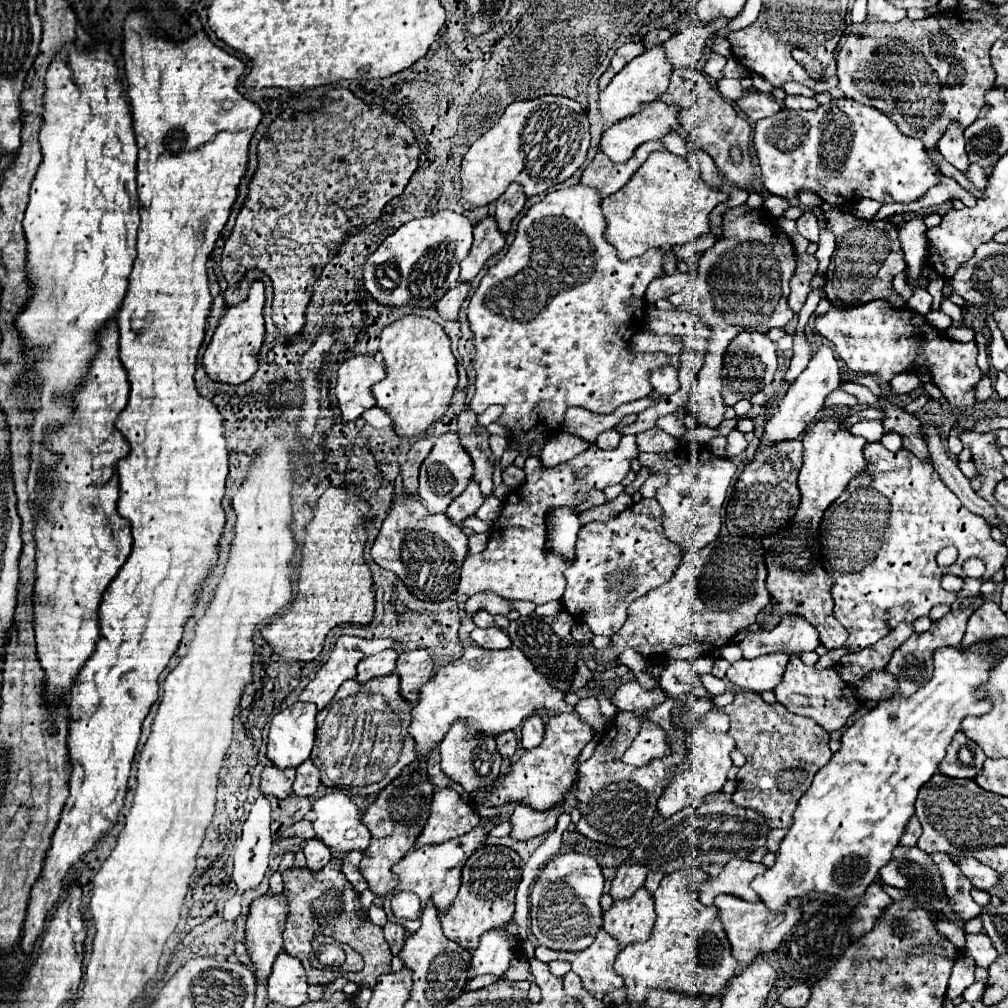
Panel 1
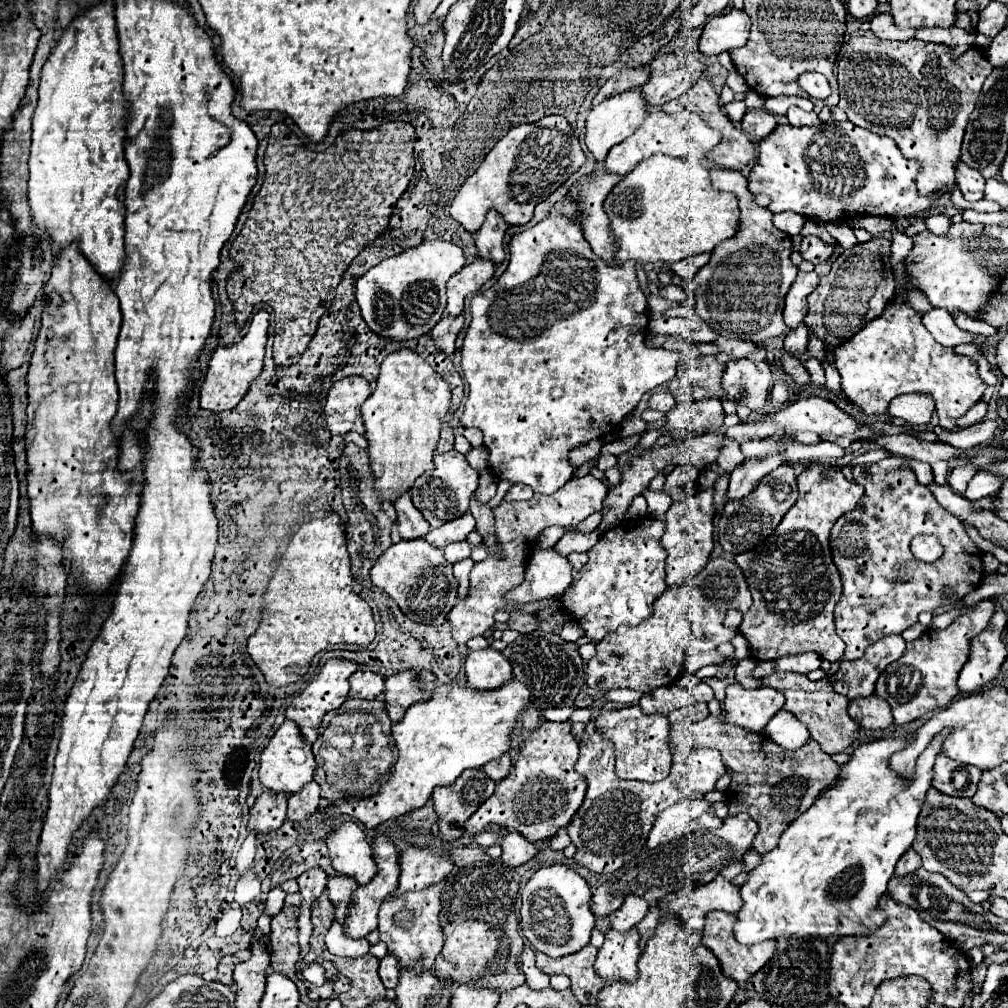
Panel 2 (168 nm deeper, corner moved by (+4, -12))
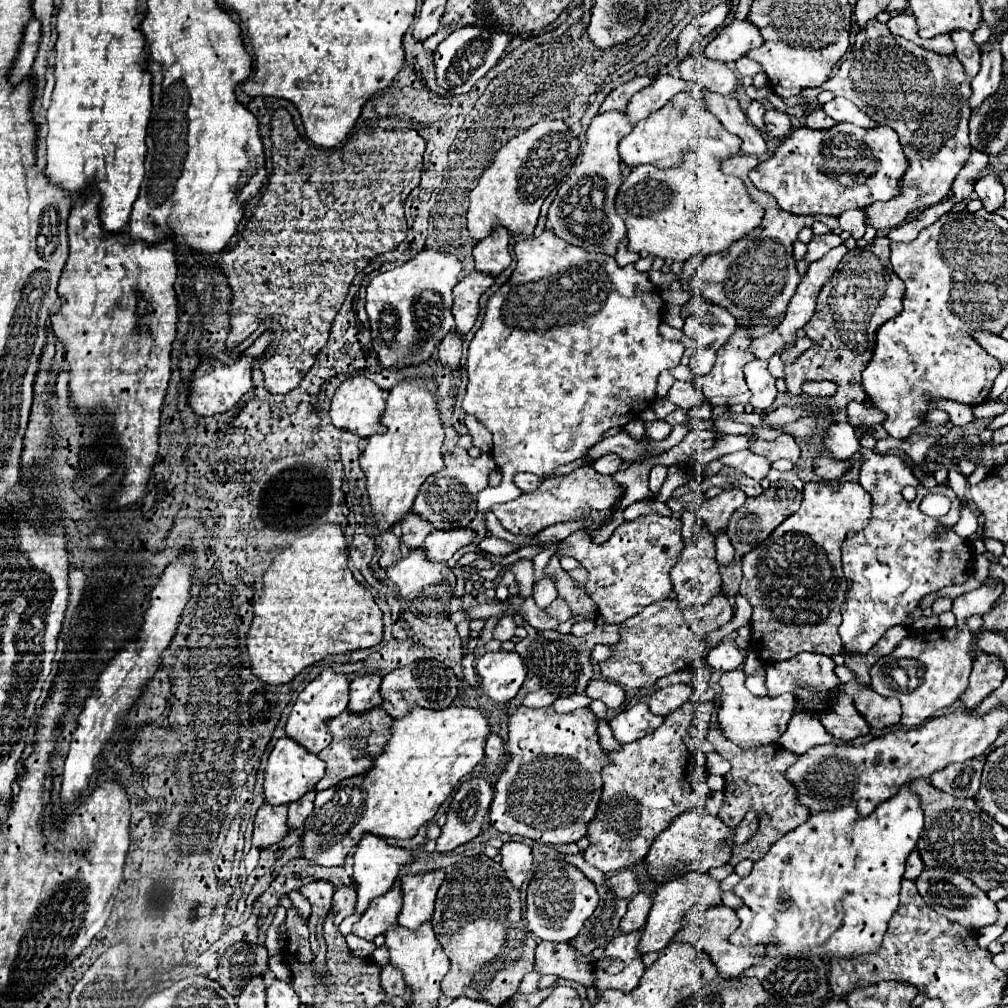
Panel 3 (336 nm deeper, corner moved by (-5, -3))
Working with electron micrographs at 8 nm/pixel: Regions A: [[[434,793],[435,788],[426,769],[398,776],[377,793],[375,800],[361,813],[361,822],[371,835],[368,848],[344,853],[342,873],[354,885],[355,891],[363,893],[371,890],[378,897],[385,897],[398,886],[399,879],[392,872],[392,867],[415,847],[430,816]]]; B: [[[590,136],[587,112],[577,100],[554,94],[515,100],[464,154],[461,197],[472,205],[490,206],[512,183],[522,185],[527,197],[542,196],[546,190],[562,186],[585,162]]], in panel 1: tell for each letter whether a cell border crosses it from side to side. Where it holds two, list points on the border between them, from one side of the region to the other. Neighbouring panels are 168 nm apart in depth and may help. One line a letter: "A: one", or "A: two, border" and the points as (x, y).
A: two, border (365, 851), (359, 862), (359, 869), (369, 889)
B: one

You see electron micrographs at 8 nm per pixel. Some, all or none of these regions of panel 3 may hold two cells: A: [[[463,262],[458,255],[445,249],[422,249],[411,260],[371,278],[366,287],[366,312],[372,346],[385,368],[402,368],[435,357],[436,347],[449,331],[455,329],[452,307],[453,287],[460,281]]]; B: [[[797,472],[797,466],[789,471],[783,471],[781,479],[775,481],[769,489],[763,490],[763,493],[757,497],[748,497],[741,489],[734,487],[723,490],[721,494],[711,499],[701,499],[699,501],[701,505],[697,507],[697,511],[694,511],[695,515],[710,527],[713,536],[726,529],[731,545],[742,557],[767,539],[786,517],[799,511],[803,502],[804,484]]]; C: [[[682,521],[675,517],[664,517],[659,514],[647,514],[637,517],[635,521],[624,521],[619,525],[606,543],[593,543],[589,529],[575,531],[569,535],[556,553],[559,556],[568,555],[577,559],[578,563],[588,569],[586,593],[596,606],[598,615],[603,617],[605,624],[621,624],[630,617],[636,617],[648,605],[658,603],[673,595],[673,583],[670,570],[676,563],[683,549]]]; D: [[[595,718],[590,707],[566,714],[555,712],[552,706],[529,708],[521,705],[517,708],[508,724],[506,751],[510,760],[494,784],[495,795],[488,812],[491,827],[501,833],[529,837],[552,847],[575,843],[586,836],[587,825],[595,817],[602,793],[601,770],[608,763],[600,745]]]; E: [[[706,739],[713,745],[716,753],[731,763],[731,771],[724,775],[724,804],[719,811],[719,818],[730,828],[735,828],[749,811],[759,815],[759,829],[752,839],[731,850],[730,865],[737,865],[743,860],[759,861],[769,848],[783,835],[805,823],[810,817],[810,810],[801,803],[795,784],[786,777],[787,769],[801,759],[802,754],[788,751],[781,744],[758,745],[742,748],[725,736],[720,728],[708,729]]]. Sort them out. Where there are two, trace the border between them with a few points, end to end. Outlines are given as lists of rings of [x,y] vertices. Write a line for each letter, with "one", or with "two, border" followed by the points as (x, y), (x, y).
A: one
B: two, border (748, 497), (730, 515), (726, 528)
C: one
D: one
E: one

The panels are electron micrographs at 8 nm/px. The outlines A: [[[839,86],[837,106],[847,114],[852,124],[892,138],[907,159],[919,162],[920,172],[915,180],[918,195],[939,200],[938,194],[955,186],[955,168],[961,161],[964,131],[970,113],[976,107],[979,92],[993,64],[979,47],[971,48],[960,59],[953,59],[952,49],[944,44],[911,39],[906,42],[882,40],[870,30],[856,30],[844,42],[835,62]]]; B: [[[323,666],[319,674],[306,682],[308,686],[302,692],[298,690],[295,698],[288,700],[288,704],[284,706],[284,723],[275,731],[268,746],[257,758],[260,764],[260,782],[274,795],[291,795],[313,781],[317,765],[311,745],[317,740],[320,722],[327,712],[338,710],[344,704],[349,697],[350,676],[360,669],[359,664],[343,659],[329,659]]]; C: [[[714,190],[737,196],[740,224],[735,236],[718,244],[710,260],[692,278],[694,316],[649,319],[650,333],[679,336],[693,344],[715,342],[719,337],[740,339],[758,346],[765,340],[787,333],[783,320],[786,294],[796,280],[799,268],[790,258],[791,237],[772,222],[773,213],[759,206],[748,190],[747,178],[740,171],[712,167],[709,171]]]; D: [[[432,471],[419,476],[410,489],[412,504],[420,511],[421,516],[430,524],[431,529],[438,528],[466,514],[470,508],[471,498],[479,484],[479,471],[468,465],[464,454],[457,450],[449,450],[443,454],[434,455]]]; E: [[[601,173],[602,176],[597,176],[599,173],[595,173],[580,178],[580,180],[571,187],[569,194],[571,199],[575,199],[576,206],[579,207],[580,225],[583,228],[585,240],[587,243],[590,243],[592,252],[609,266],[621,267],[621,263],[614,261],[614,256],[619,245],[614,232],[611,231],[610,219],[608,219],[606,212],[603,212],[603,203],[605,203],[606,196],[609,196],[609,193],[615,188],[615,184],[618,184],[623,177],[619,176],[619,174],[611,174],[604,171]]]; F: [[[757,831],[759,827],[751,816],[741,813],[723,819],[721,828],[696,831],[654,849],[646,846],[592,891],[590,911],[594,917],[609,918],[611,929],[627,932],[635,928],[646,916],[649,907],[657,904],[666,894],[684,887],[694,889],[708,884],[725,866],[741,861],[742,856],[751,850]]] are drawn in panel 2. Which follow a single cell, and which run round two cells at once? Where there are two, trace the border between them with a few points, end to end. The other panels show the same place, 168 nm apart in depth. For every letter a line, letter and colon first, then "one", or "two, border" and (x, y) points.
A: one
B: two, border (286, 719), (290, 719), (297, 725), (301, 737), (310, 745)
C: two, border (695, 314), (703, 319), (719, 336)
D: one
E: one
F: two, border (650, 905), (640, 895), (628, 895), (622, 901), (621, 906), (609, 917)

